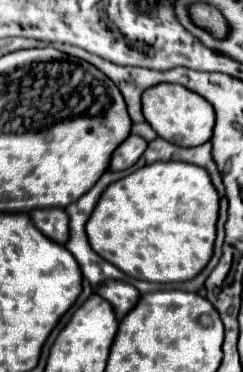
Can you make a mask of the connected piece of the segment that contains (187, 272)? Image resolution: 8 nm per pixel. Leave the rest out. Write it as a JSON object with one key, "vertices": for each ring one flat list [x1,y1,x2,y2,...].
{"vertices":[[159,161,105,189,87,221,87,235,95,253,123,273,151,283,181,283,197,277,213,257,217,219,219,193,205,169]]}

